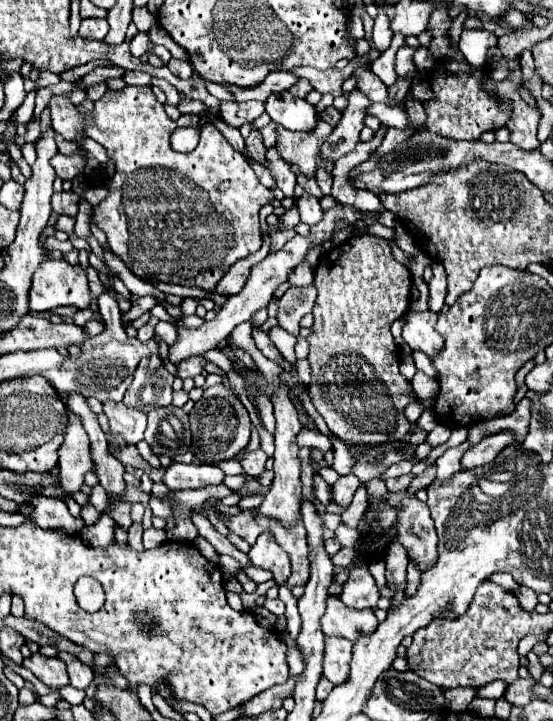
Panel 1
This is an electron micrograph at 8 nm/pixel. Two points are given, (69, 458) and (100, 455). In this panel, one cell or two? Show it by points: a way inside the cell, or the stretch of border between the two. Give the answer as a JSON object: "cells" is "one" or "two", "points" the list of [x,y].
{"cells":"two","points":[[69,394],[68,405],[74,413],[79,414],[84,429],[89,435],[91,443],[90,453],[94,462],[93,470]]}

